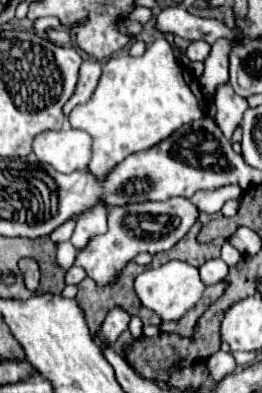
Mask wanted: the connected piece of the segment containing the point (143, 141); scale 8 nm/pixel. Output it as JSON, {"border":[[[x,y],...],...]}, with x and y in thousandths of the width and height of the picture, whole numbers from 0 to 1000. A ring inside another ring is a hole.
{"border":[[[599,99],[561,120],[561,130],[538,145],[500,145],[500,140],[424,145],[393,170],[393,191],[378,201],[363,237],[332,262],[294,267],[263,288],[263,308],[279,328],[332,333],[355,349],[355,405],[340,415],[340,435],[363,450],[393,450],[408,435],[454,420],[485,394],[599,369],[607,359],[637,354],[668,328],[744,303],[767,303],[782,282],[790,282],[790,257],[767,242],[760,206],[714,181],[706,165],[691,165],[660,145],[653,115],[630,99]]]}

